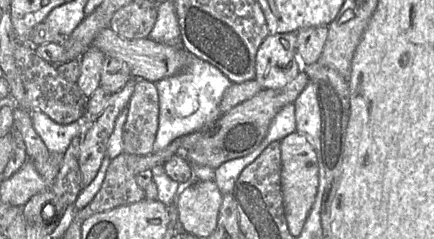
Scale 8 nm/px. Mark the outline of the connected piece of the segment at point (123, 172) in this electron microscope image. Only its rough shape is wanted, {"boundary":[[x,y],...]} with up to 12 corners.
{"boundary":[[123,152],[111,160],[100,190],[75,219],[146,198]]}

